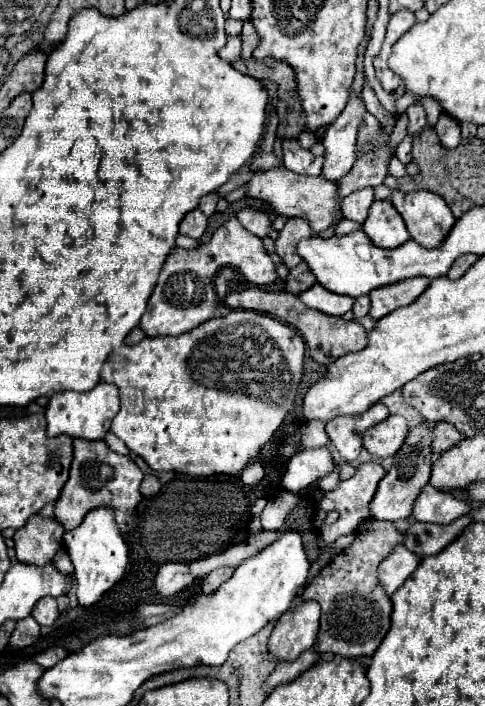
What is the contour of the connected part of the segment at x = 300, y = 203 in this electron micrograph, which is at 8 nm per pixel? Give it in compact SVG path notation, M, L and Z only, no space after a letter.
M284 166L272 170L256 170L252 178L246 182L246 196L264 202L276 214L286 218L304 218L308 220L314 234L326 230L332 220L340 214L340 200L336 198L336 182L328 182L322 176L300 176Z

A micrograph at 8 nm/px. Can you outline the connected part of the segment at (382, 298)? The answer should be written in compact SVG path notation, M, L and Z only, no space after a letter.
M412 278L412 280L400 280L396 284L384 286L384 288L376 288L370 292L370 300L372 300L372 308L370 308L370 316L374 320L380 320L382 316L390 314L396 308L408 306L412 304L430 284L428 278Z

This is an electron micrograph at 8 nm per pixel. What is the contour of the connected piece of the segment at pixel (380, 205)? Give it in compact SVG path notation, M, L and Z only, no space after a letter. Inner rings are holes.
M390 200L374 202L370 206L370 214L364 222L364 232L374 246L388 250L398 248L410 240L406 224Z

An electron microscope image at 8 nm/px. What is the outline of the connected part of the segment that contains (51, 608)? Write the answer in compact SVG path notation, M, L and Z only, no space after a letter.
M44 596L42 600L38 600L38 604L32 610L32 618L40 624L40 626L52 626L56 622L56 618L60 616L56 600L52 596Z

